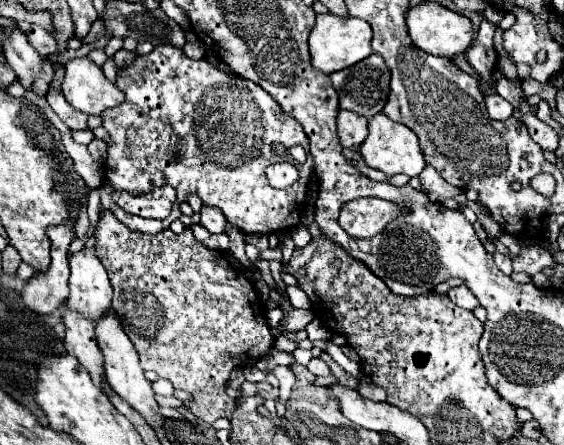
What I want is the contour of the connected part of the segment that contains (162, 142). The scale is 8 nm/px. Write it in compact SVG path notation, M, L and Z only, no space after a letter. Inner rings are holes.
M169 44L155 46L155 50L147 56L137 56L133 64L119 68L115 86L125 92L123 104L105 110L101 114L103 128L109 132L107 140L107 158L103 162L105 182L101 186L101 202L99 210L109 210L121 218L121 222L139 232L161 232L161 228L169 228L173 220L181 216L179 208L173 206L171 214L164 220L145 219L136 215L123 212L111 200L111 194L117 190L127 190L131 194L145 194L157 186L173 186L177 190L177 204L185 200L187 194L199 194L205 206L219 208L227 222L239 228L243 234L271 234L279 230L291 230L299 220L307 204L307 186L313 173L313 157L310 153L309 140L291 116L281 112L281 106L265 92L261 86L235 76L227 74L207 60L191 60L187 58L181 48L173 48ZM283 144L291 148L301 144L307 152L305 164L297 164L299 180L287 190L275 190L269 186L265 178L265 168L273 162L295 162L291 154L275 154L273 146Z

